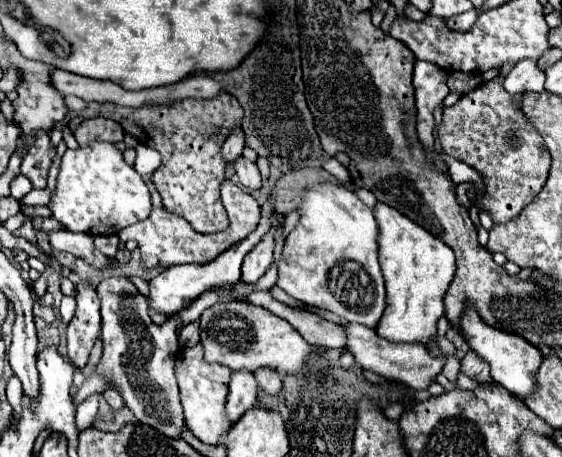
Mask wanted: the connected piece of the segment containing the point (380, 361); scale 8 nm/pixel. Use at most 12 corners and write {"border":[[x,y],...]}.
{"border":[[361,324],[343,326],[361,368],[427,390],[443,358],[419,343],[389,342]]}

